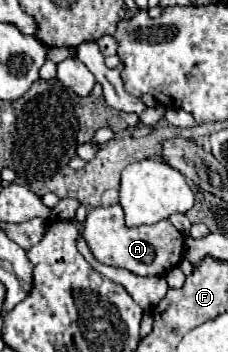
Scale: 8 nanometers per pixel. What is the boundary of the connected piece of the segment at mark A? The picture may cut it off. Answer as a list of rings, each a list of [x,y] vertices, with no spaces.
[[[119,204],[89,210],[83,224],[83,236],[97,262],[129,270],[135,276],[163,276],[183,260],[185,238],[169,220],[161,220],[151,226],[127,228],[123,222],[123,208]]]

